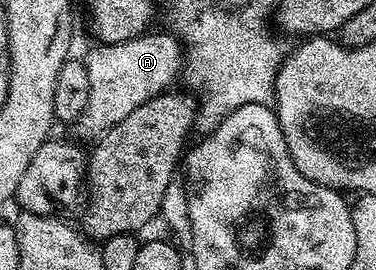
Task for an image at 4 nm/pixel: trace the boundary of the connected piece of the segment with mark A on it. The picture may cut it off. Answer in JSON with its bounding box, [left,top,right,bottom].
[73,30,185,141]

